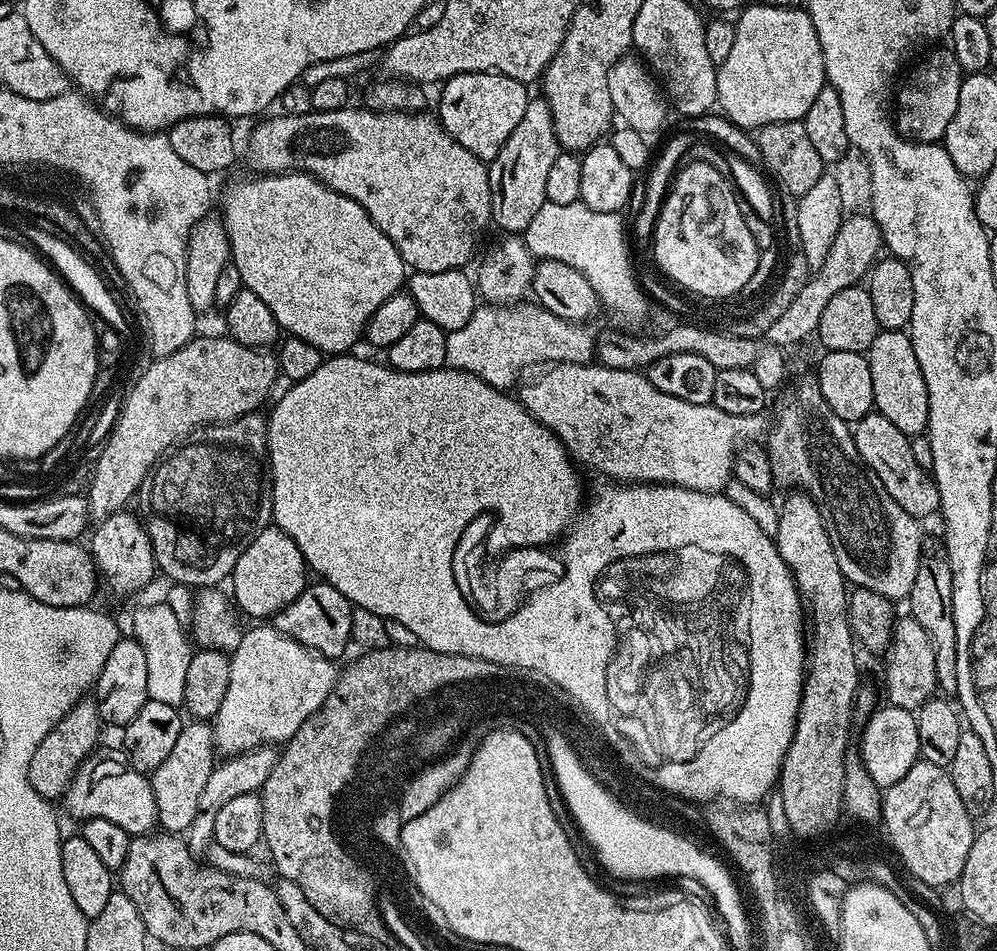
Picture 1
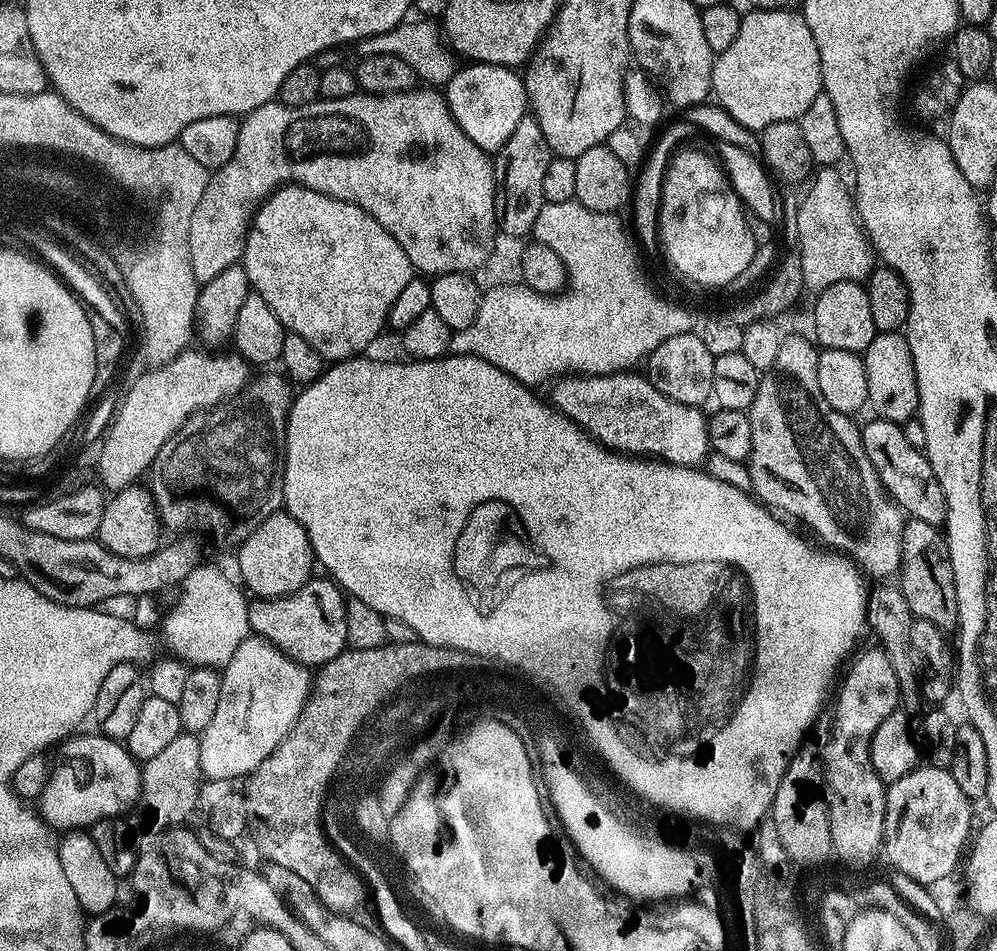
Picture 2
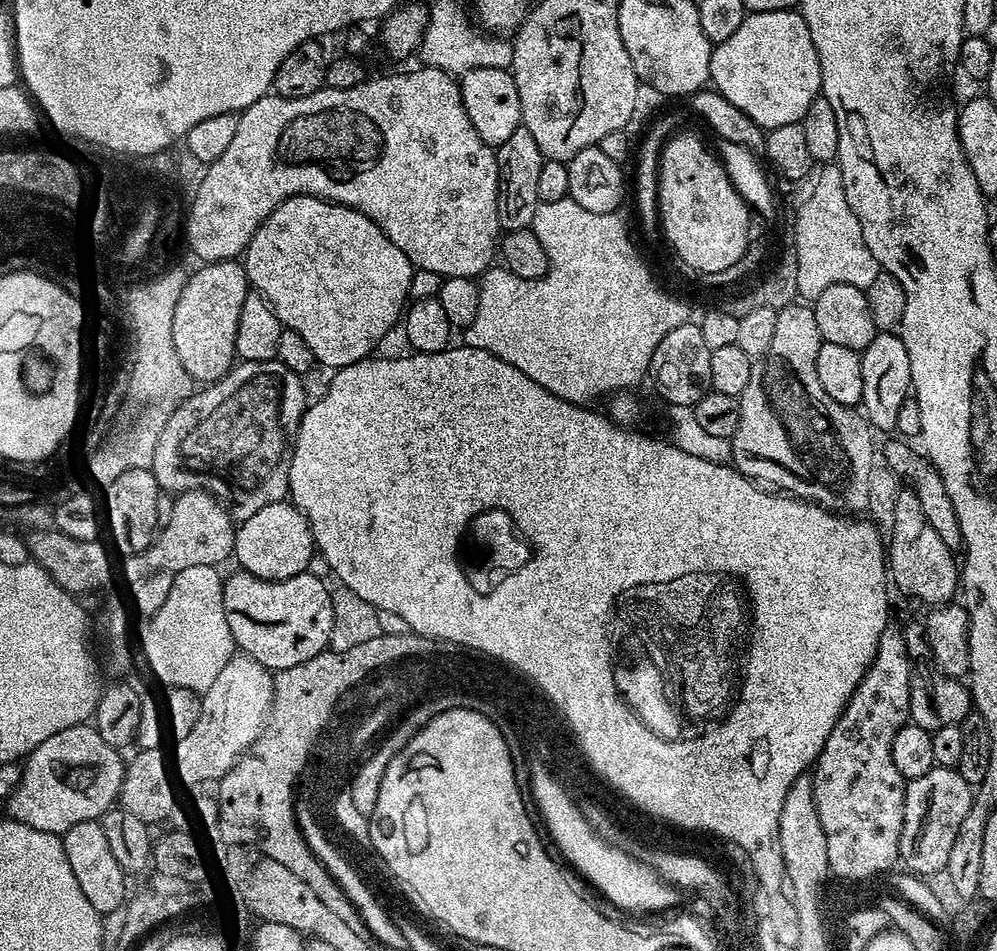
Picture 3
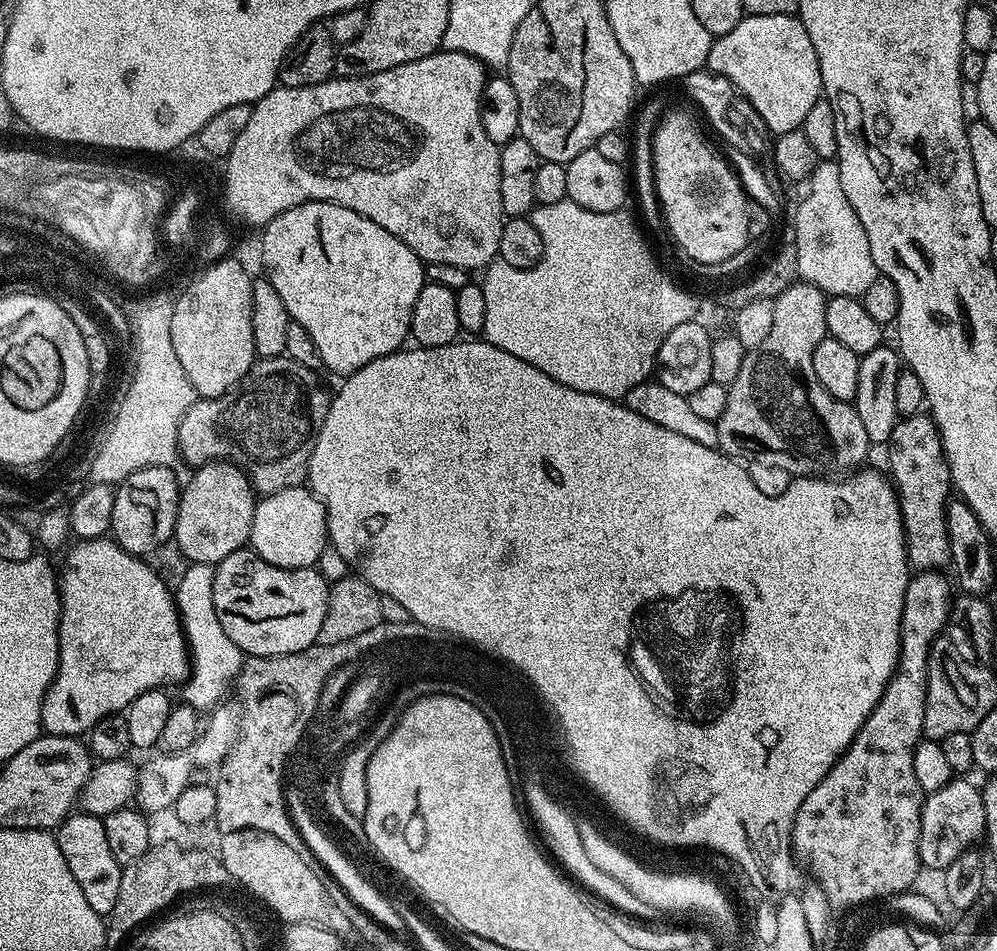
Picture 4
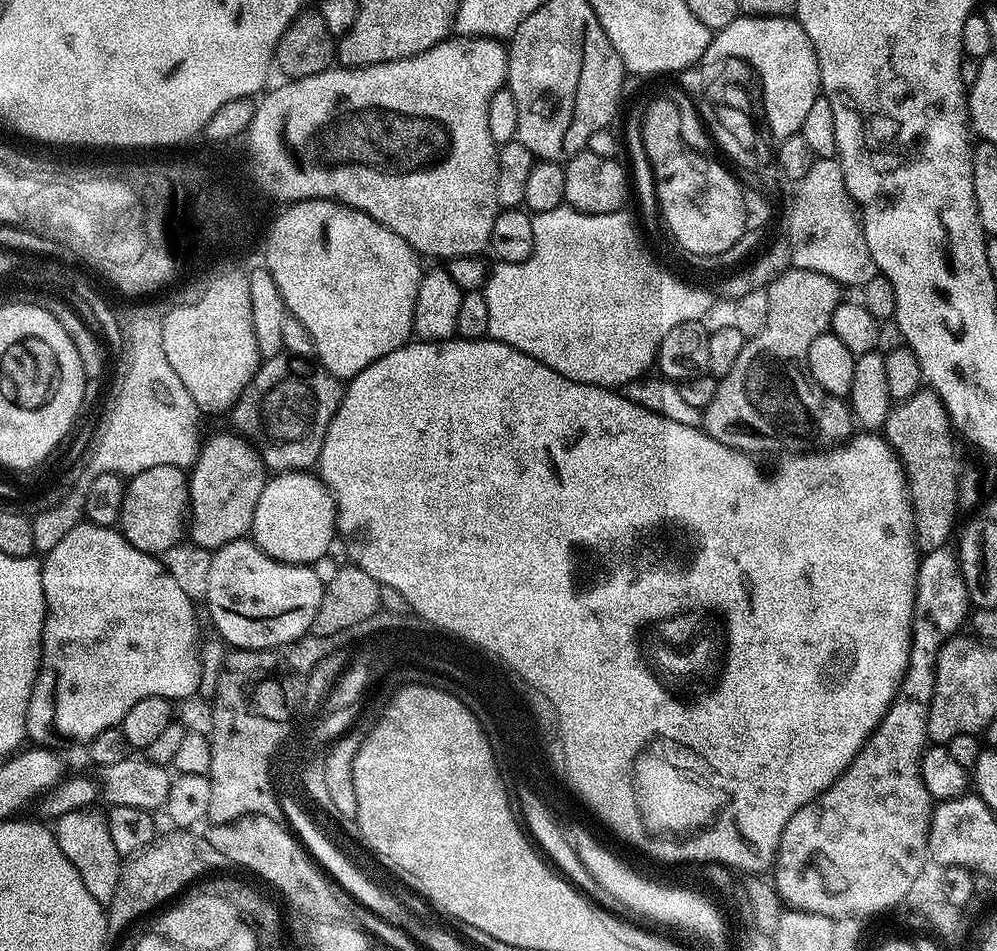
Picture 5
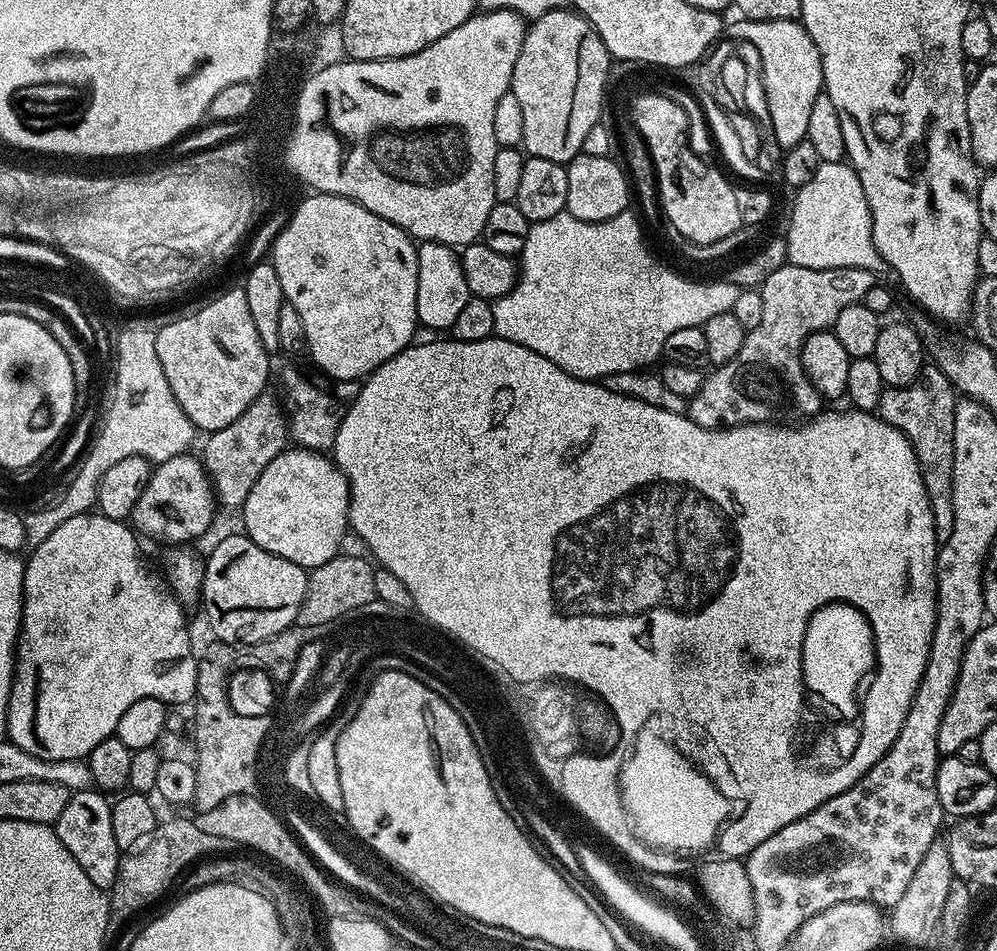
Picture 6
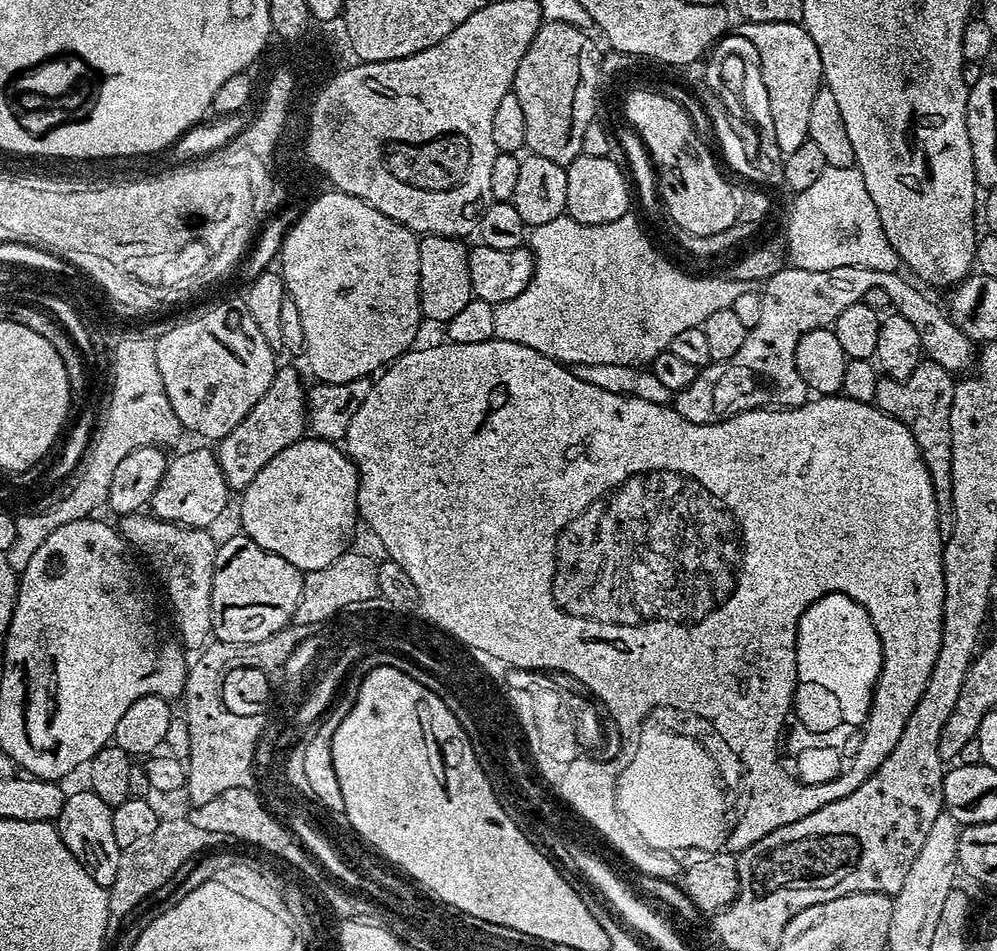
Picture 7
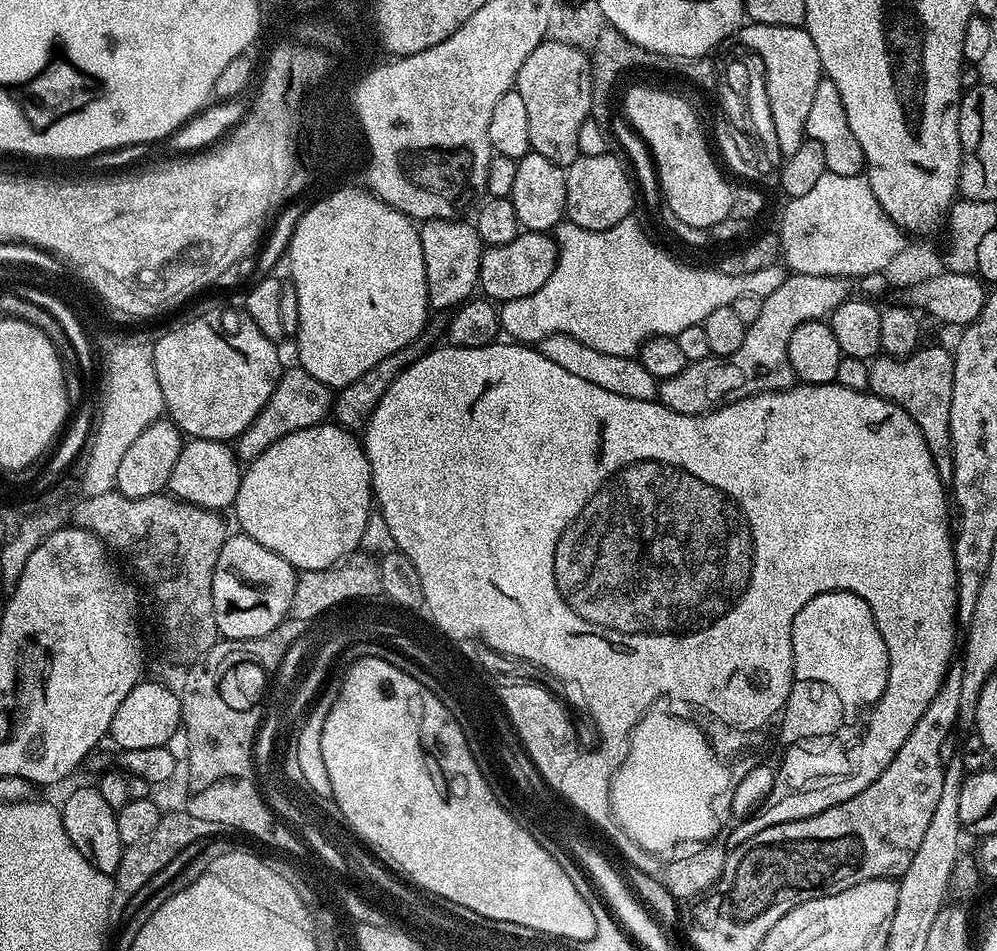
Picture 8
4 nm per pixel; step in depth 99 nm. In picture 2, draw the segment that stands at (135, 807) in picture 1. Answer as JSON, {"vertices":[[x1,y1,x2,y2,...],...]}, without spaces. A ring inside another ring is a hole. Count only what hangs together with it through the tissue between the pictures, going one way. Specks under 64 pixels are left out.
{"vertices":[[73,734,55,749,56,761,51,761,47,769,44,788,38,797,38,815,49,829,56,830,84,830,97,824,99,820,119,817,139,799,141,765,133,760,127,747,121,741,111,740,109,736,93,734,80,736]]}

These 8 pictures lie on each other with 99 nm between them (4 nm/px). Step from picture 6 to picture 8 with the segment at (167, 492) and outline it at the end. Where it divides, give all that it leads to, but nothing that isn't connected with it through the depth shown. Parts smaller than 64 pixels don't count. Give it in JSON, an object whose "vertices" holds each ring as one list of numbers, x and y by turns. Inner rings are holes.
{"vertices":[[189,439,181,447,178,462,168,479,167,491,178,500,199,508,213,510,231,509,236,503,238,486,242,475,241,461,237,460,231,443,223,440]]}

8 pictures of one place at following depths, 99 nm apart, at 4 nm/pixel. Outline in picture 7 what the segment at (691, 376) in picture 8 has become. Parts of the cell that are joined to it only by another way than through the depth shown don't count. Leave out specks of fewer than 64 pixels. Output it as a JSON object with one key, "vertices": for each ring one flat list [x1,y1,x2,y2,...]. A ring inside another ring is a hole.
{"vertices":[[785,266,778,270,778,274,763,281,761,317,756,326,748,329,746,342,742,342,738,354,729,360,713,360,699,369,694,382,690,382,686,390,675,393,676,412,691,424,718,424,751,408,779,410,807,404,810,393,794,362,798,338,815,328,835,325,838,314,842,314,846,306,861,303,866,290,874,286,885,289,896,312,914,325,920,336,923,355,931,363,953,374,963,373,963,368,973,363,974,341,954,326,941,305,932,302,916,288,915,283,910,284,900,275,899,271,870,270,862,266,838,266,835,270,802,270]]}

